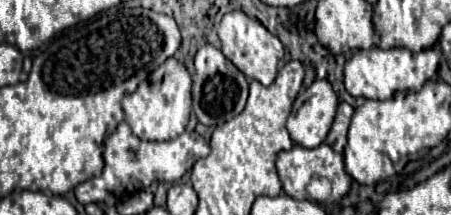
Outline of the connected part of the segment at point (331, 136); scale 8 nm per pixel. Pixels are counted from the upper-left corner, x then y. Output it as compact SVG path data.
M340 103L338 105L338 113L336 113L336 119L334 119L334 125L326 137L326 143L336 151L336 153L342 153L344 145L346 145L346 135L348 135L348 125L350 125L350 119L352 119L352 113L354 109L348 105L348 103Z

